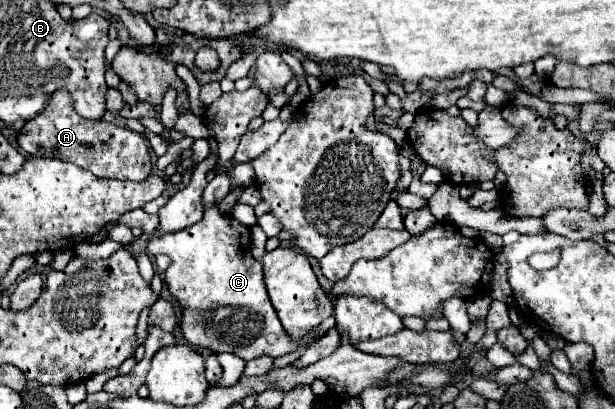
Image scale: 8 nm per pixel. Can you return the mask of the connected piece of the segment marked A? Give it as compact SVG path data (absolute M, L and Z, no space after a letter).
M58 89L50 95L42 113L28 121L18 133L18 145L32 157L52 157L66 163L74 163L92 171L96 177L108 179L132 179L142 181L152 173L150 151L146 139L128 127L118 127L102 119L82 119L74 111L74 103L66 89Z

